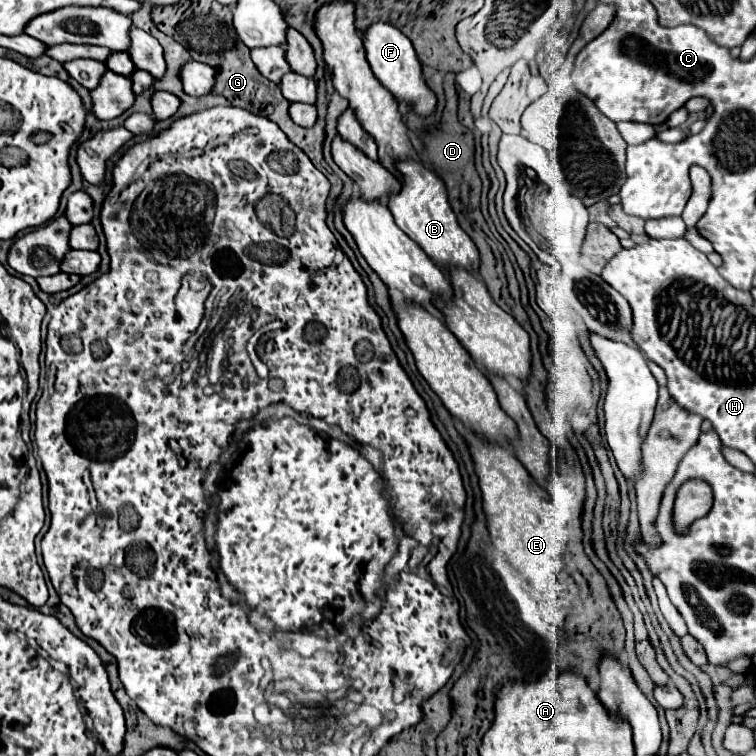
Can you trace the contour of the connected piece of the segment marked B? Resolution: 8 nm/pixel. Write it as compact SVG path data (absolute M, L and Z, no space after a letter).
M401 161L399 171L405 179L403 187L397 195L389 199L389 211L399 229L405 231L425 251L425 255L433 263L441 265L445 271L461 267L465 271L477 273L481 265L479 251L475 243L469 239L469 235L459 227L457 217L447 203L447 191L443 181L435 173L427 171L419 161Z

